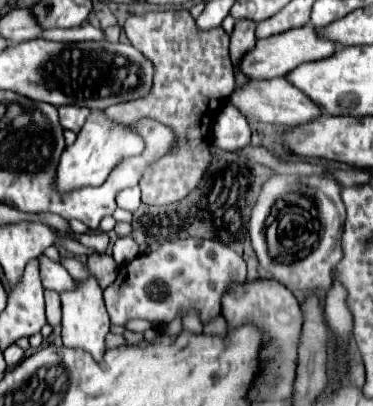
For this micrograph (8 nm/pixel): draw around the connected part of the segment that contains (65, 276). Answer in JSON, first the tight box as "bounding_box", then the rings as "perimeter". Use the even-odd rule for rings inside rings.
{"bounding_box":[39,256,75,294],"perimeter":[[[41,256],[39,260],[41,260],[41,280],[47,290],[55,290],[59,294],[75,290],[75,280],[59,262],[47,260],[47,256]]]}

